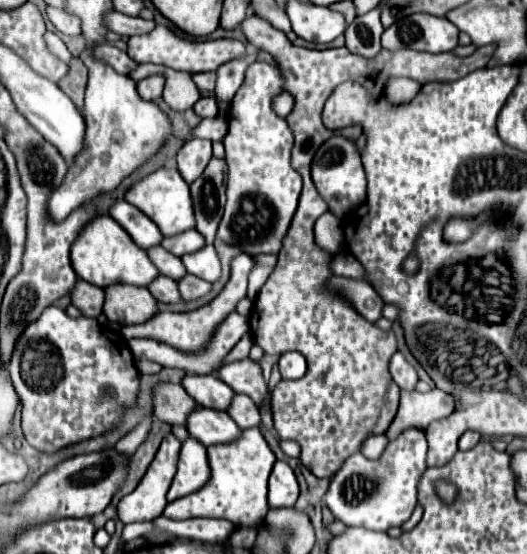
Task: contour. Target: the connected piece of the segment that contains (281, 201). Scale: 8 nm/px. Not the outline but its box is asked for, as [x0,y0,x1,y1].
[218,63,302,255]

